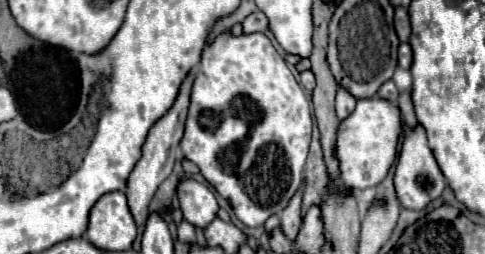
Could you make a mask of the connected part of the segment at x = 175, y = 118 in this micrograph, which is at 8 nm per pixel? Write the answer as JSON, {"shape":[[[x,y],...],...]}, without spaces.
{"shape":[[[192,74],[186,76],[186,80],[180,86],[180,92],[172,104],[172,108],[150,128],[146,142],[142,146],[142,158],[136,162],[134,170],[130,172],[128,178],[128,186],[126,186],[126,198],[128,198],[128,206],[130,212],[136,220],[138,226],[142,226],[148,218],[148,204],[154,198],[154,192],[158,190],[158,186],[162,184],[162,180],[168,178],[168,174],[172,172],[172,166],[178,158],[178,144],[182,140],[184,134],[184,122],[186,122],[186,112],[188,112],[188,104],[190,104],[190,90],[192,90]]]}

